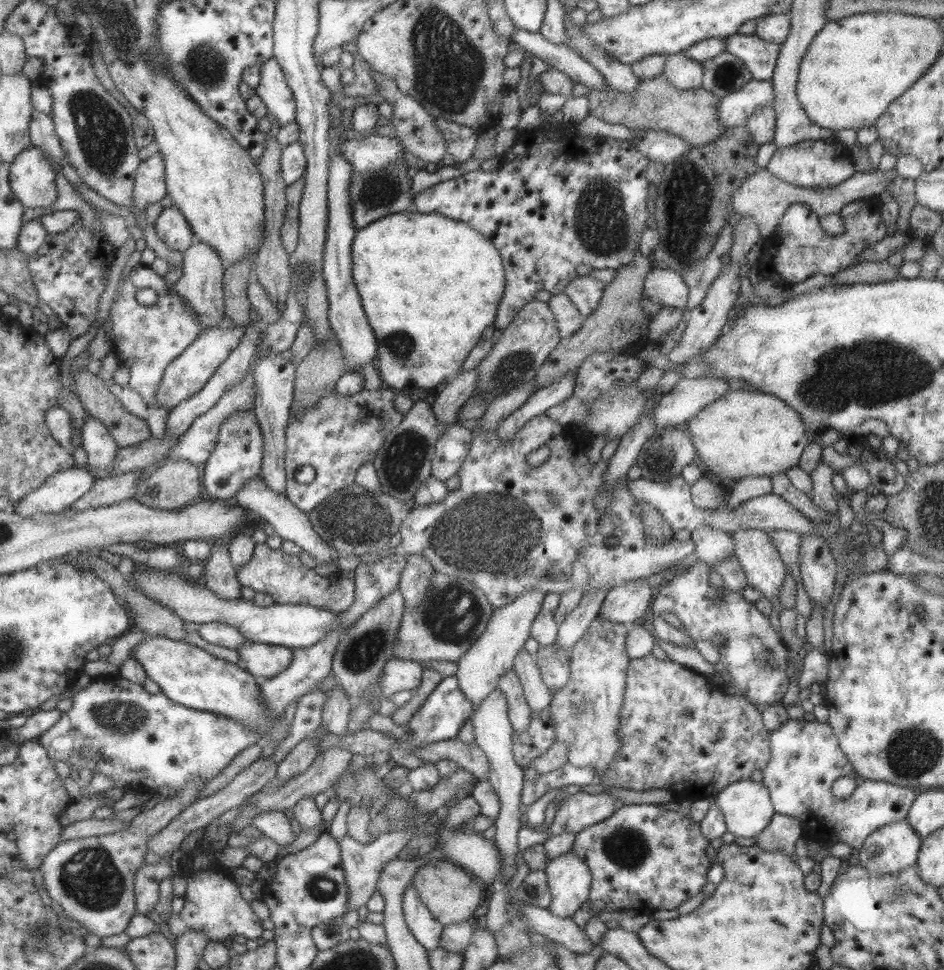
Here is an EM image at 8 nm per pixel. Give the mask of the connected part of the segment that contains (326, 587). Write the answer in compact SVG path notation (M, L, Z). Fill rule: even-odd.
M263 543L257 544L247 564L235 571L235 579L241 586L247 586L254 592L266 592L275 603L307 605L329 612L347 610L353 602L354 578L349 579L346 574L339 577L337 573L323 578L313 569L301 564L298 556L284 554L280 548L272 550Z

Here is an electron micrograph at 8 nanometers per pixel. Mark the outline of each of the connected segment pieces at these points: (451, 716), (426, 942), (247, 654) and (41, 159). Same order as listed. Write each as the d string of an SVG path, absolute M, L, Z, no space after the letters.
M451 675L443 676L429 693L429 696L426 696L424 703L406 722L406 735L401 739L412 746L425 746L437 740L452 739L456 736L459 726L462 725L462 720L471 713L473 713L473 708L459 690L457 679Z
M412 882L404 888L401 908L407 928L415 940L427 951L437 948L443 926L432 918L429 909L420 901Z
M247 641L236 648L244 669L253 676L264 678L281 672L292 659L292 649Z
M36 147L19 152L9 167L8 183L24 208L46 208L56 197L53 161Z

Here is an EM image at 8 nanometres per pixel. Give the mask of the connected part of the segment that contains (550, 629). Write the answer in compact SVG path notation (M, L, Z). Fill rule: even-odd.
M545 593L541 606L532 620L530 637L532 637L539 647L553 645L557 636L557 624L553 620L553 613L558 607L561 595L559 593Z

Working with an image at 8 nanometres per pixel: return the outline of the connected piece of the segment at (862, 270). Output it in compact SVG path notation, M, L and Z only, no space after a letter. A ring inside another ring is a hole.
M887 261L858 263L833 274L831 285L854 285L895 280L899 277L897 267Z

